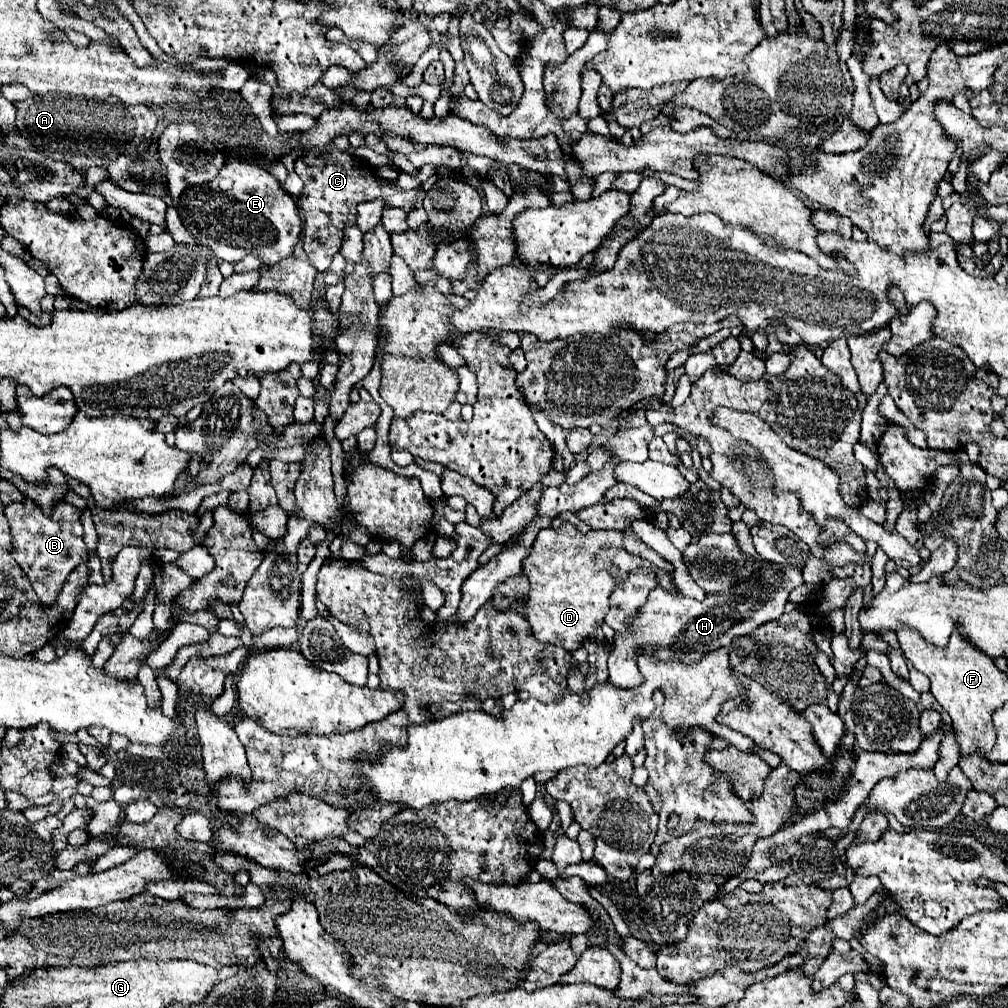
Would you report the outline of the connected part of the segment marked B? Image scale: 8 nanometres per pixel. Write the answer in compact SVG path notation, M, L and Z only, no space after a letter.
M24 498L18 504L6 506L6 518L12 528L12 552L16 562L22 566L28 578L34 578L32 588L40 602L52 604L72 568L76 568L78 562L88 560L88 550L82 540L80 510L68 502L60 502L52 518L48 518L32 500Z

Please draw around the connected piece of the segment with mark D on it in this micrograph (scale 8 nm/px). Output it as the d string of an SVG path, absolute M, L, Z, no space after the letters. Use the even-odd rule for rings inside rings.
M562 524L560 528L540 530L528 558L522 562L526 568L532 592L526 602L526 618L536 640L544 644L560 644L566 650L576 650L582 646L582 640L596 638L596 630L604 624L608 612L608 598L616 588L618 580L626 580L630 572L648 568L656 574L658 586L676 590L672 572L660 570L654 564L626 552L624 532L616 530L591 530L580 534L572 524ZM610 568L618 568L618 578L610 574Z

